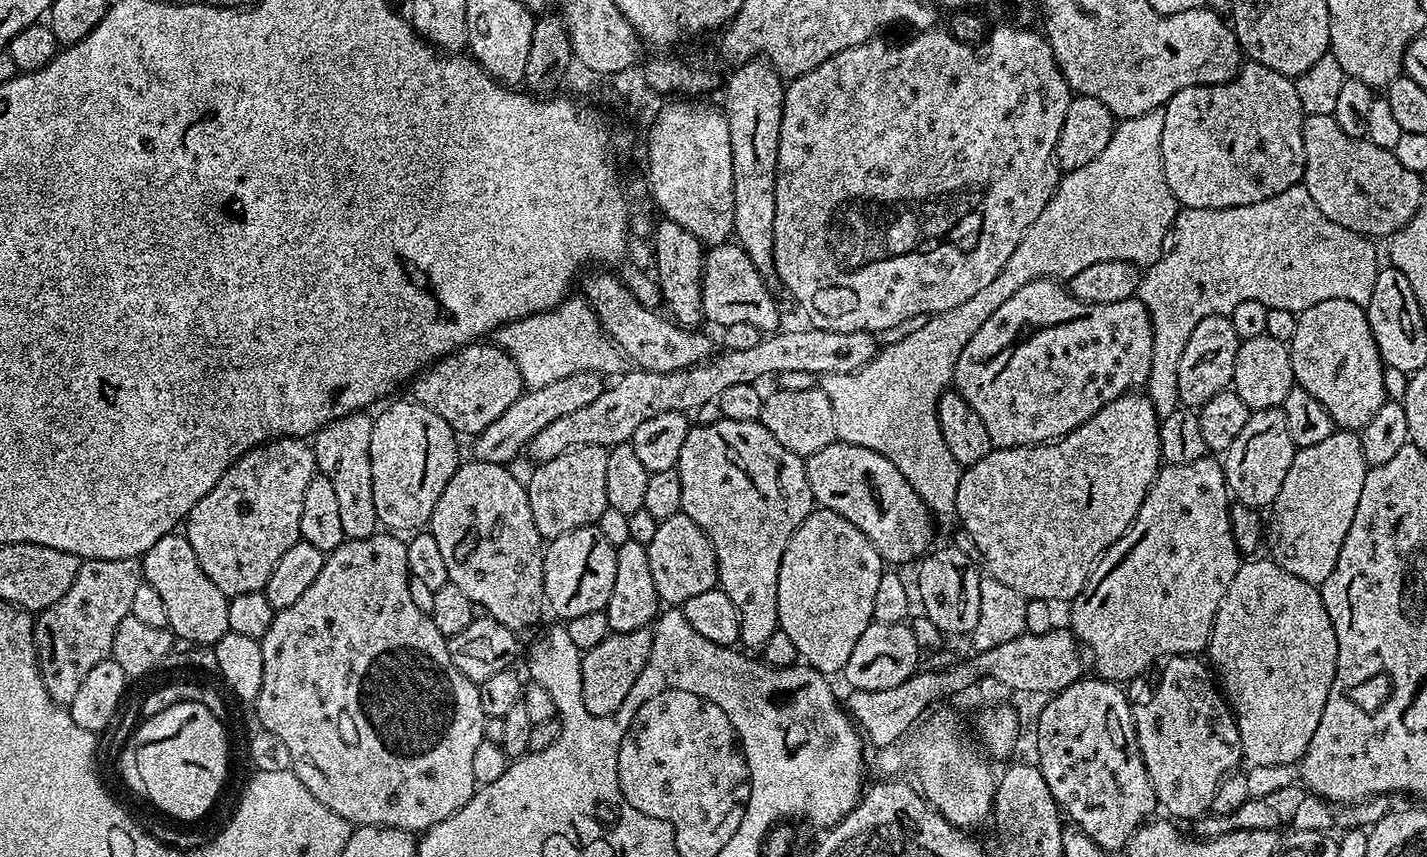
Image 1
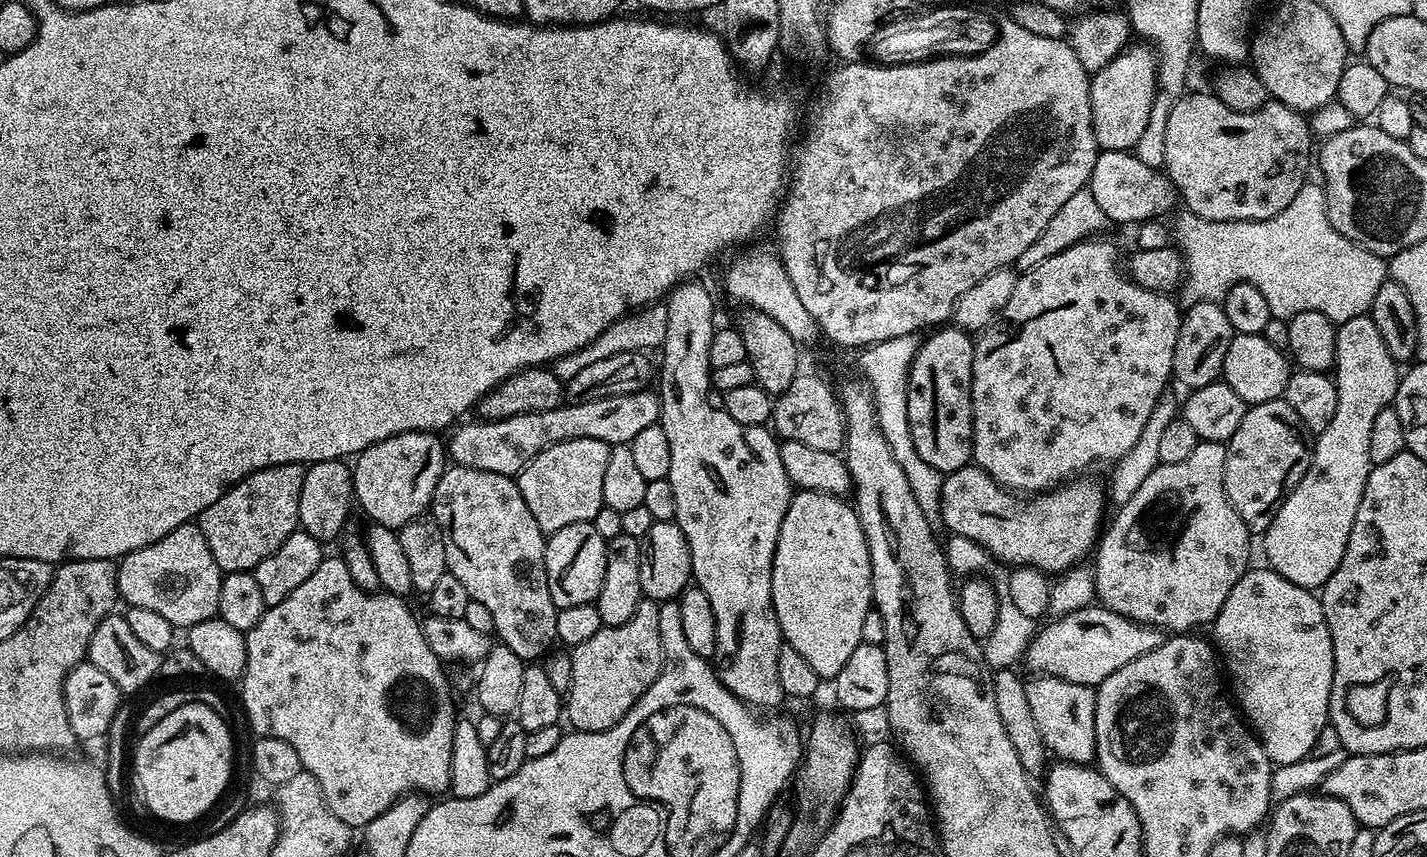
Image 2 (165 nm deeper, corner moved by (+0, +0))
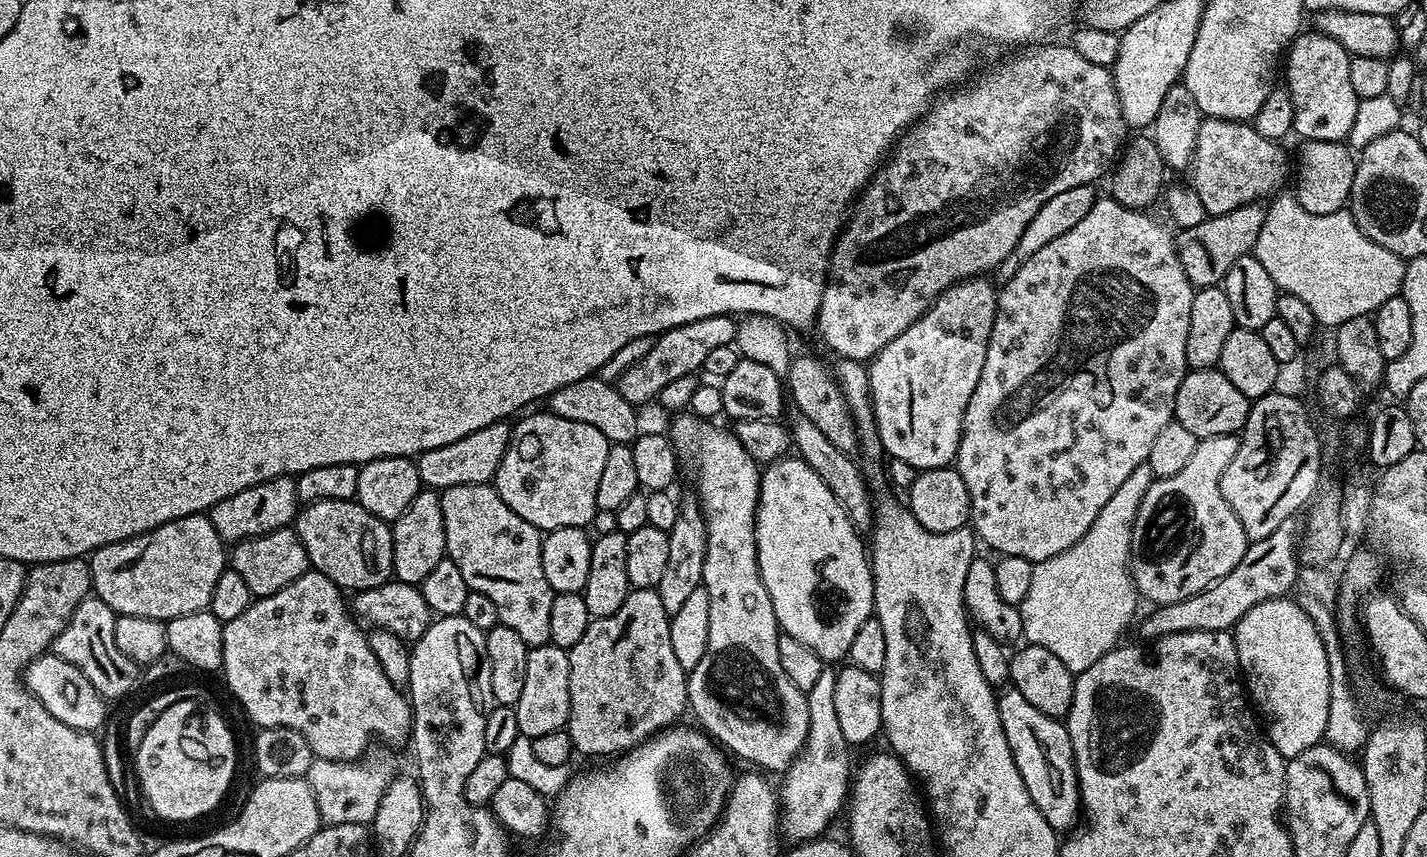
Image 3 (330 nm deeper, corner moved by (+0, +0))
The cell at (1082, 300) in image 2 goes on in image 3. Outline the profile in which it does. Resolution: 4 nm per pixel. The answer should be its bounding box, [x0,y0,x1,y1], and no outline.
[954,198,1194,565]

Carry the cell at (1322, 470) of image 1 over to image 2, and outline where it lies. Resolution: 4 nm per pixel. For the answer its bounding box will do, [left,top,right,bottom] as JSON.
[1262,315,1401,590]

